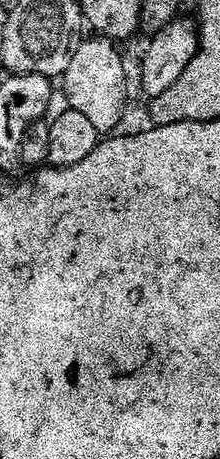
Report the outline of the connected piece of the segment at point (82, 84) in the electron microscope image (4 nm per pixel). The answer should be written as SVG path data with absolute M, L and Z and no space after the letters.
M97 36L94 42L86 41L74 54L67 72L63 75L68 109L82 114L97 129L98 135L109 136L121 122L121 109L125 106L125 66L121 54L112 41Z

